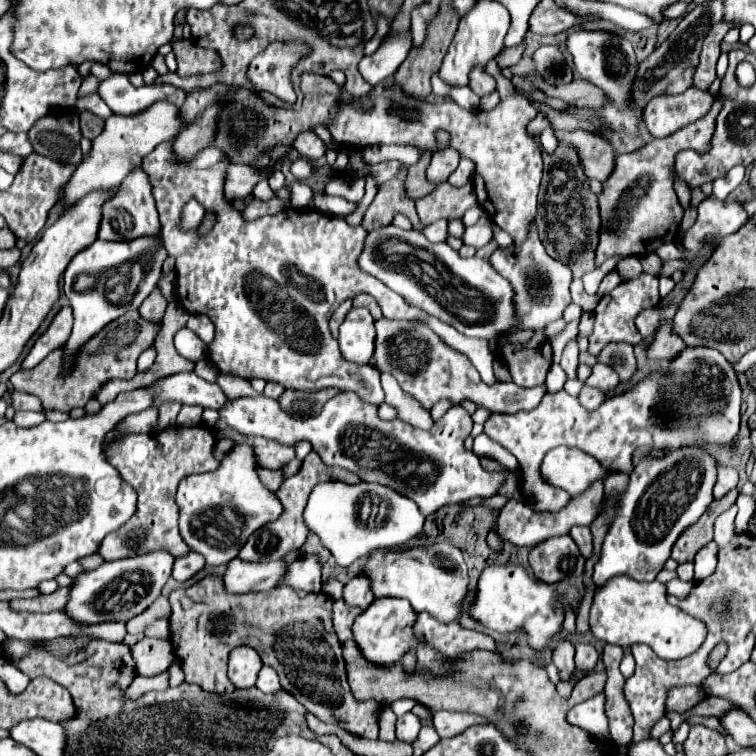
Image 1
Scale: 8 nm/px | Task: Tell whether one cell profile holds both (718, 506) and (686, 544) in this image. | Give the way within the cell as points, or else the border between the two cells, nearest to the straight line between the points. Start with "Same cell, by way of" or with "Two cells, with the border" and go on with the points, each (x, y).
Same cell, by way of (703, 528)

